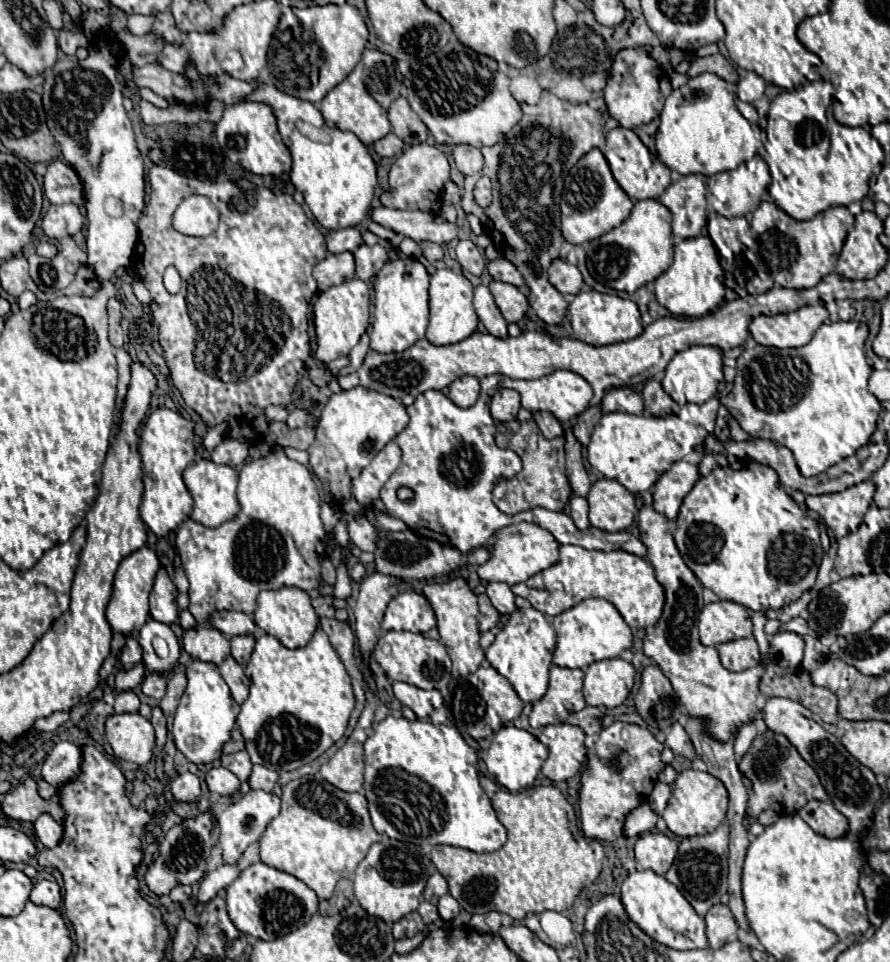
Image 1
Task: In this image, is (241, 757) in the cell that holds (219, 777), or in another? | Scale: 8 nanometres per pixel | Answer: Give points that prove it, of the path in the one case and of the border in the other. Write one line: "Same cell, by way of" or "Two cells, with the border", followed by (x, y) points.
Two cells, with the border (219, 763), (221, 766), (227, 768), (227, 770), (233, 772), (233, 774), (235, 774), (235, 776), (239, 778), (240, 783)

